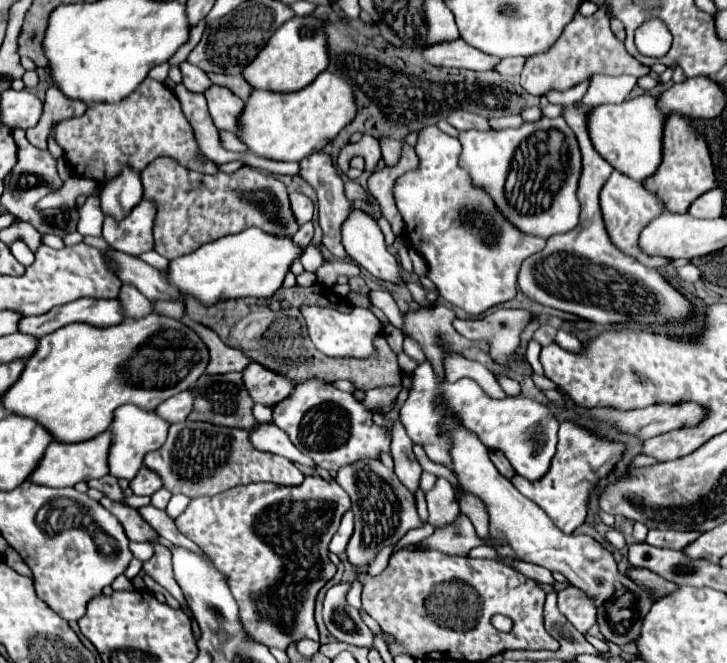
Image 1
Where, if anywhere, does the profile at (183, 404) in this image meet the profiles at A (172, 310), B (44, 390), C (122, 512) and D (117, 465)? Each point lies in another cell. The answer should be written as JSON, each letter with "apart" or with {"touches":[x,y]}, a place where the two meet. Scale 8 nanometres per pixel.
{"A":"apart","B":{"touches":[171,396]},"C":"apart","D":{"touches":[163,417]}}

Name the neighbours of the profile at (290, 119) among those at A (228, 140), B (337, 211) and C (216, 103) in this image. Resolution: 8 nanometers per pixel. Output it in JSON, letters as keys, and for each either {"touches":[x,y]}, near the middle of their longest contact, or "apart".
{"A":{"touches":[243,141]},"B":{"touches":[309,155]},"C":{"touches":[240,118]}}

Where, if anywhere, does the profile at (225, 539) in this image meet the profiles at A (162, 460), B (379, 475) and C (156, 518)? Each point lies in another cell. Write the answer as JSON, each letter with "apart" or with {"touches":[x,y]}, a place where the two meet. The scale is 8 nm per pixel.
{"A":{"touches":[249,484]},"B":{"touches":[344,490]},"C":{"touches":[189,539]}}

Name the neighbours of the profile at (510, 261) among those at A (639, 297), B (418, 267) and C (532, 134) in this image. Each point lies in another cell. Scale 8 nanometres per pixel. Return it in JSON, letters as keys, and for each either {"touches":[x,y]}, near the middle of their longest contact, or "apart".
{"A":{"touches":[524,260]},"B":{"touches":[423,257]},"C":{"touches":[490,198]}}

